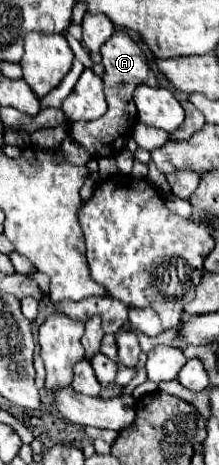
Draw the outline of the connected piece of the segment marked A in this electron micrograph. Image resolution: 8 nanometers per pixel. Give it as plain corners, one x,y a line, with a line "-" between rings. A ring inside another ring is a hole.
122,29
114,31
112,37
100,47
100,55
102,55
102,65
104,65
104,93
106,93
106,101
108,101
108,111
94,121
78,121
78,123
70,123
70,137
74,137
78,143
82,143
86,147
86,151
92,157
114,157
118,155
124,147
126,141
132,135
134,123
136,123
136,107
132,107
132,93
138,85
146,83
146,85
160,85
156,75
152,73
146,53
140,49
140,45

